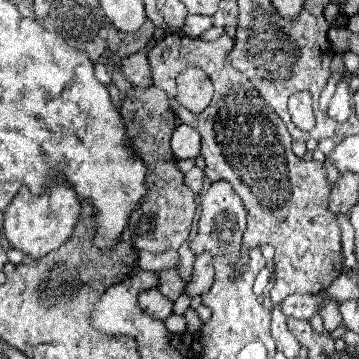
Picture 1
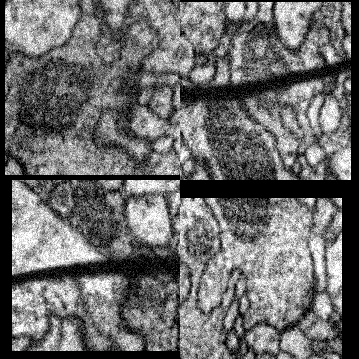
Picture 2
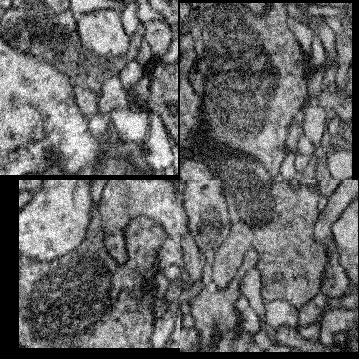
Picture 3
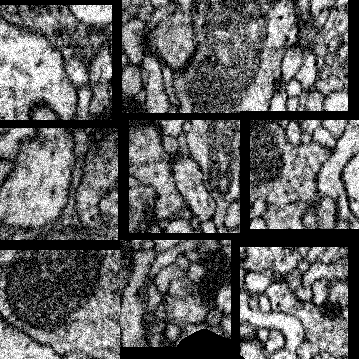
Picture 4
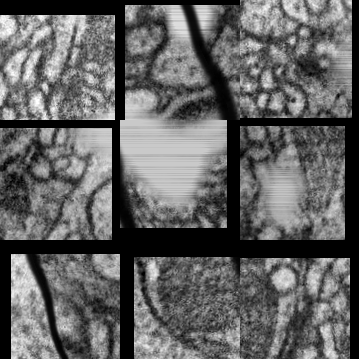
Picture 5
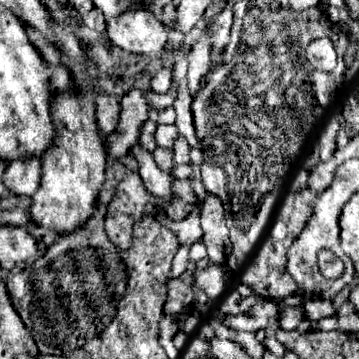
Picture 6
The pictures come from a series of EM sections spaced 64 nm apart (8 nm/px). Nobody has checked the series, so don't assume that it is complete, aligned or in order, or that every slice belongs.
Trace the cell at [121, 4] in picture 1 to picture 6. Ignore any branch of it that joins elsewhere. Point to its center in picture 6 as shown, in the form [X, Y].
[141, 33]

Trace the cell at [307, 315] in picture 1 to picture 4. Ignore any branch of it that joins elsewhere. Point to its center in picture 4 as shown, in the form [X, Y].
[255, 284]

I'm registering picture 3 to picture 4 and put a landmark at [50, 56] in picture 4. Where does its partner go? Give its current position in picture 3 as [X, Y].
[60, 91]

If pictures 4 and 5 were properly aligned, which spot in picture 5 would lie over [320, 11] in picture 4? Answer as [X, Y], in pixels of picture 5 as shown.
[332, 288]

